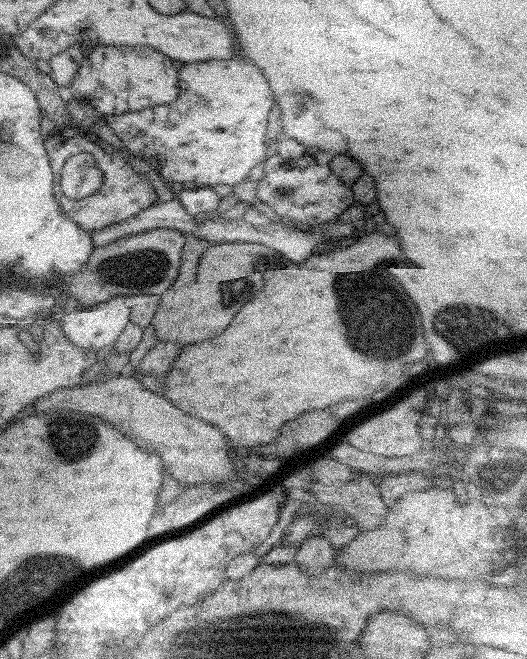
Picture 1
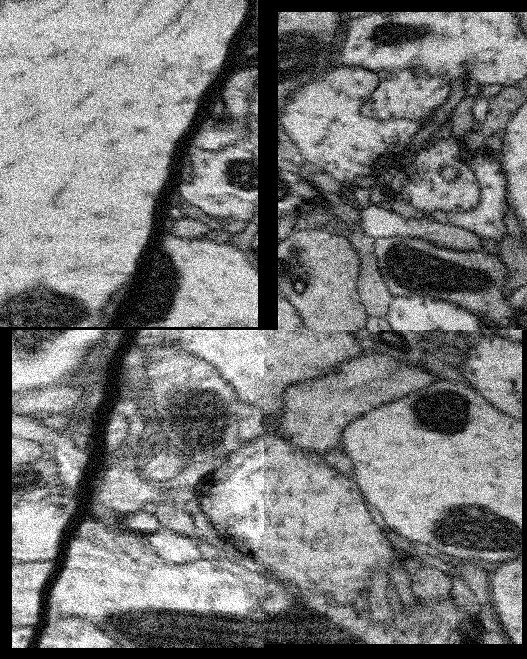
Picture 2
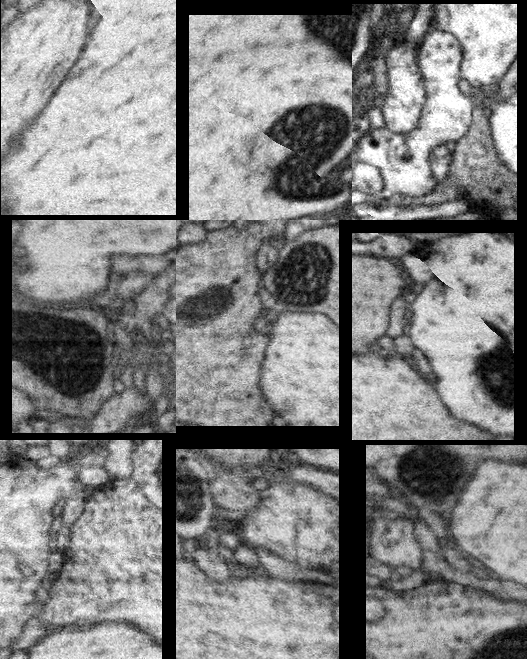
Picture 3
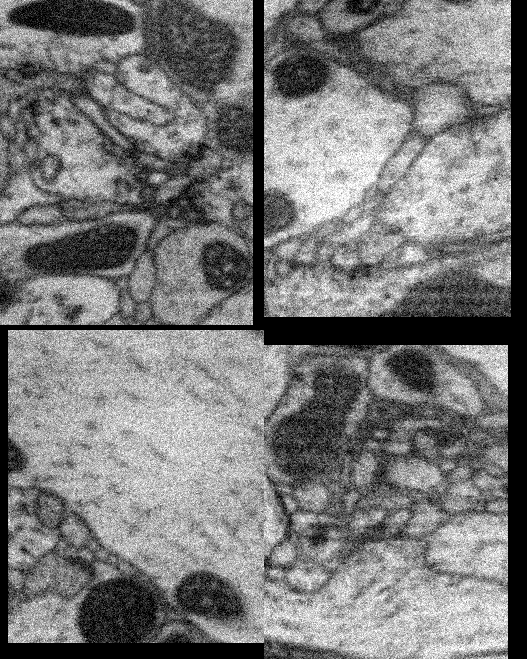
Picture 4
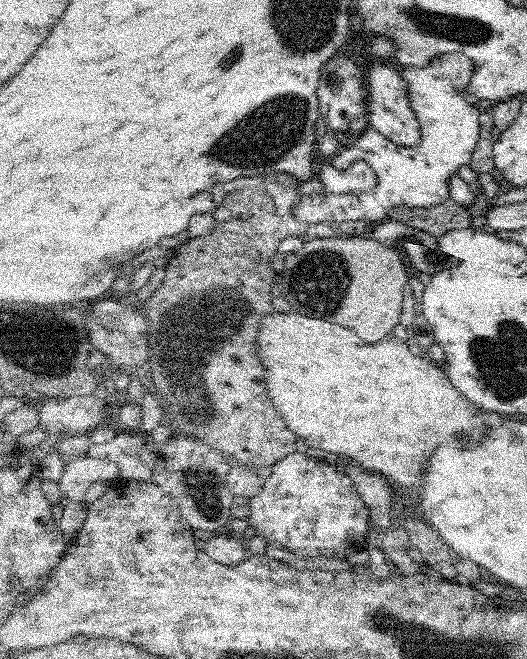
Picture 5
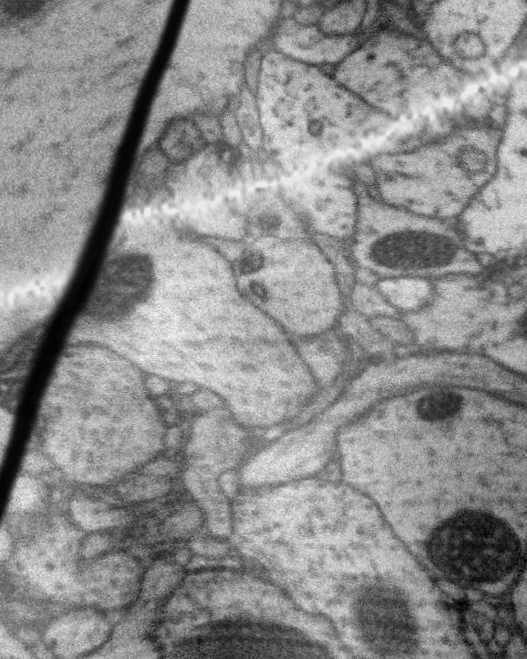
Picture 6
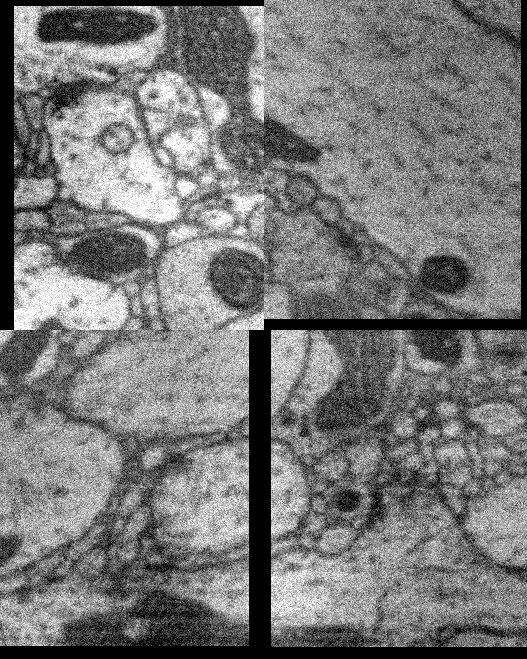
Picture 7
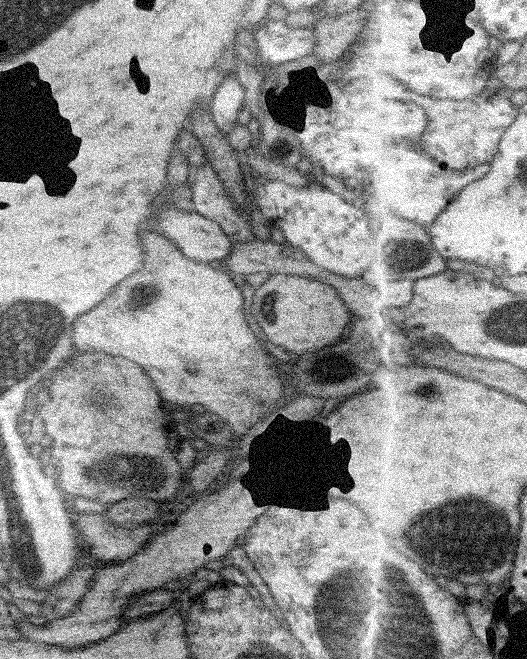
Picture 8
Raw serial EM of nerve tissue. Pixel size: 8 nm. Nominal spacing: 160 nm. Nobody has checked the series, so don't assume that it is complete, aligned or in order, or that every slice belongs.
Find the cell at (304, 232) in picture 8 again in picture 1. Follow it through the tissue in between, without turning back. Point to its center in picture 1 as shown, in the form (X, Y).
(202, 201)

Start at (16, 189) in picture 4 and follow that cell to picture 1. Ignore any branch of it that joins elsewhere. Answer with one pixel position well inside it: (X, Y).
(123, 193)

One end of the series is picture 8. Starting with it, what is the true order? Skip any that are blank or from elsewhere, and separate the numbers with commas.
8, 6, 1, 2, 4, 7, 5, 3

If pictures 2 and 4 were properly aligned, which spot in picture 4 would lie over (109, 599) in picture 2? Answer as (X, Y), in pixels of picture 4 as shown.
(376, 644)

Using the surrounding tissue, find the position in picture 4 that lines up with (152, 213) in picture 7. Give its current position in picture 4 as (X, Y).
(132, 201)

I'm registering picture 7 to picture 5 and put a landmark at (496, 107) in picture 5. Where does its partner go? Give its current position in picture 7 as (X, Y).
(29, 98)

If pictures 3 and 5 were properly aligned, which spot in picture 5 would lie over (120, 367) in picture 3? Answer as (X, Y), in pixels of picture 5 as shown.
(107, 354)

